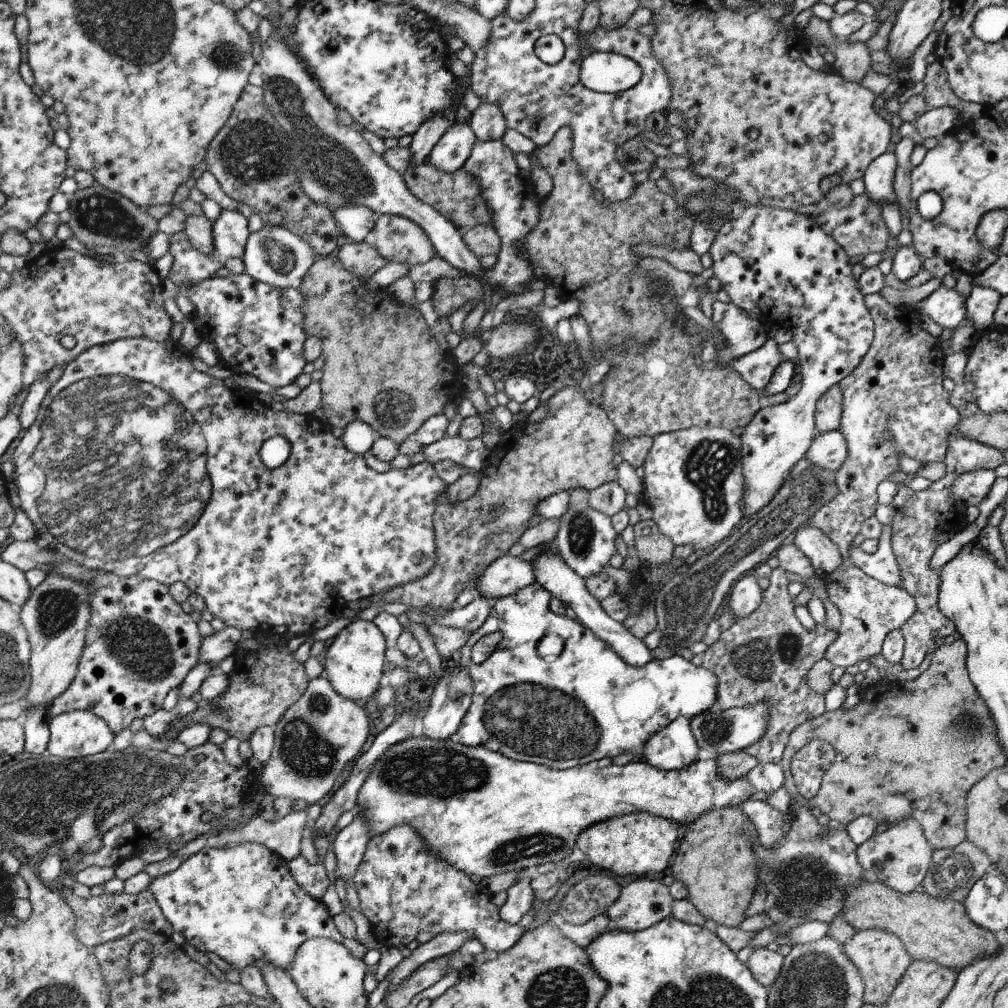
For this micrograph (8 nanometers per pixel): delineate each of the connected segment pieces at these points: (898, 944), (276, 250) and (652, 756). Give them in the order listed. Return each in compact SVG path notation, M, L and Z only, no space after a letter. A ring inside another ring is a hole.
M874 928L857 930L844 944L845 955L858 967L865 982L864 1002L884 1007L913 958L904 943L888 931Z
M266 223L259 231L250 233L241 259L245 272L254 280L272 285L274 288L298 289L304 275L317 258L318 255L304 237L294 234L285 226Z
M678 717L659 730L645 744L640 759L663 771L677 771L694 764L699 759L699 746L690 721L686 717Z

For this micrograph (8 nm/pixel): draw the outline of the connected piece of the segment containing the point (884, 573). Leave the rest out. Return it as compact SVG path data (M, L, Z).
M884 525L878 539L879 545L872 554L868 554L861 547L856 547L852 544L849 548L849 556L852 562L869 577L889 585L900 587L902 573L892 550L892 535L893 530L891 526Z

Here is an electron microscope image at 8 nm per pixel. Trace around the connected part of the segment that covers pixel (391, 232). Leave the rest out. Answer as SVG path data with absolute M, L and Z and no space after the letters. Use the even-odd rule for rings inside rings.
M379 215L374 228L374 248L388 263L404 262L409 267L433 259L429 236L413 220L400 215Z

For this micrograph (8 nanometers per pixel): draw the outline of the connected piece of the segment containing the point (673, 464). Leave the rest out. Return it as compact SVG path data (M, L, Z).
M690 427L689 429L680 429L671 433L662 433L654 437L654 442L645 456L643 464L645 476L643 478L644 490L643 500L653 510L653 521L656 526L675 544L691 544L696 550L714 546L718 542L722 542L726 537L731 535L734 527L744 518L743 516L743 492L744 492L744 477L742 472L741 459L741 438L739 435L734 436L732 430L724 427Z

